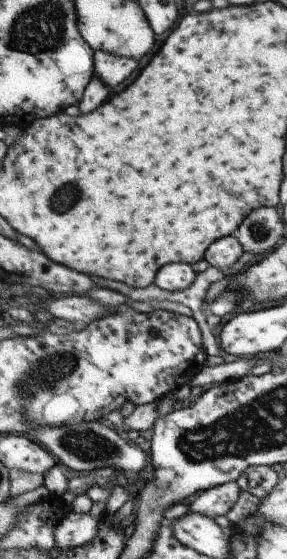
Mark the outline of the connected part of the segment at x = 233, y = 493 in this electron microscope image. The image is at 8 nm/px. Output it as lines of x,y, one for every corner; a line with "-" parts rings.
237,482
212,487
202,491
195,501
188,505
188,512
195,511
211,518
227,515
235,507
241,491

